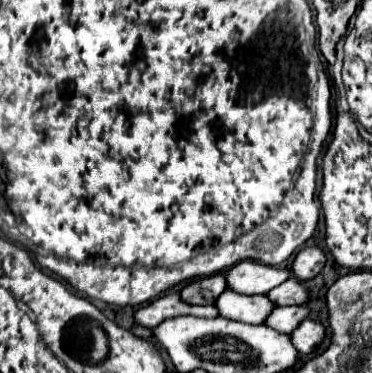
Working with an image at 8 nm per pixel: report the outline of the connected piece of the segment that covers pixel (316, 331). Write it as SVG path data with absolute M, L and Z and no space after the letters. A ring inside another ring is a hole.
M306 320L306 322L302 322L302 326L298 326L298 330L294 330L292 342L300 354L308 356L322 344L324 336L326 336L326 330L320 322Z

